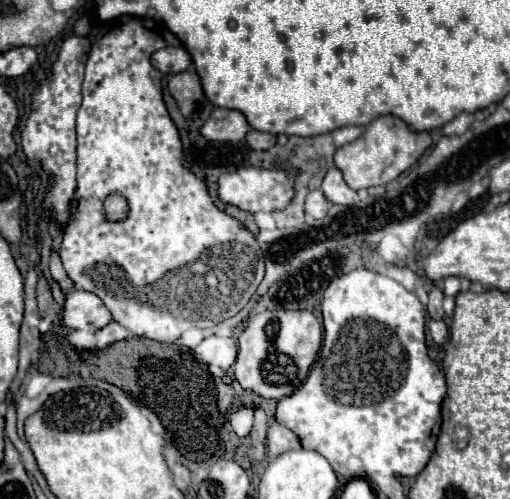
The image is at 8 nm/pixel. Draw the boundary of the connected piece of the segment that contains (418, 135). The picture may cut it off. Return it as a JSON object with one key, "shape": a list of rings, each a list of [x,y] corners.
{"shape":[[[380,116],[366,126],[364,134],[358,140],[338,148],[334,164],[342,170],[344,180],[348,180],[348,186],[354,190],[386,186],[388,182],[398,178],[404,170],[408,170],[412,164],[416,164],[430,144],[432,138],[428,132],[414,132],[404,120],[396,116]]]}

